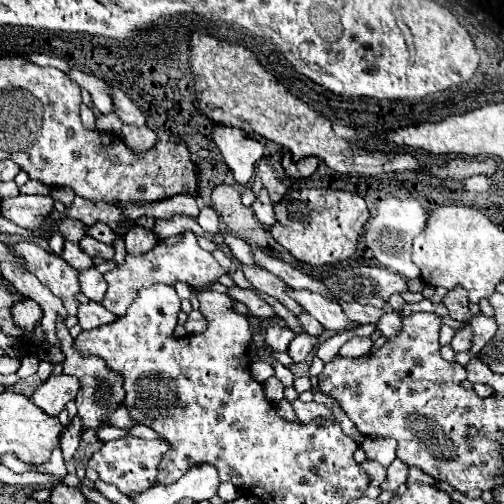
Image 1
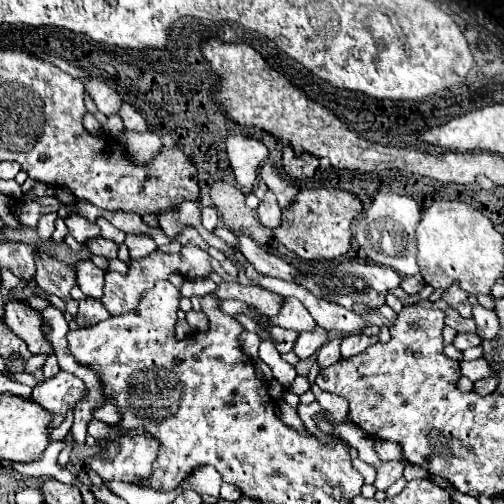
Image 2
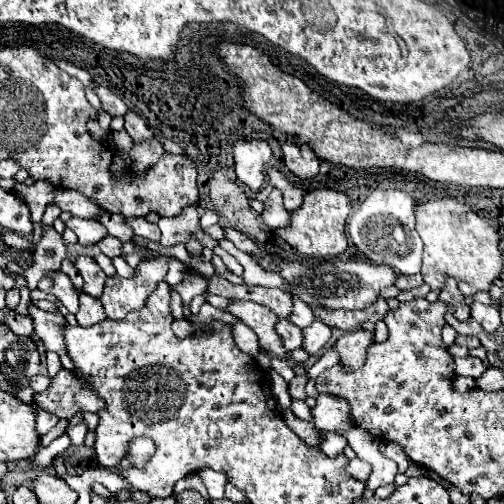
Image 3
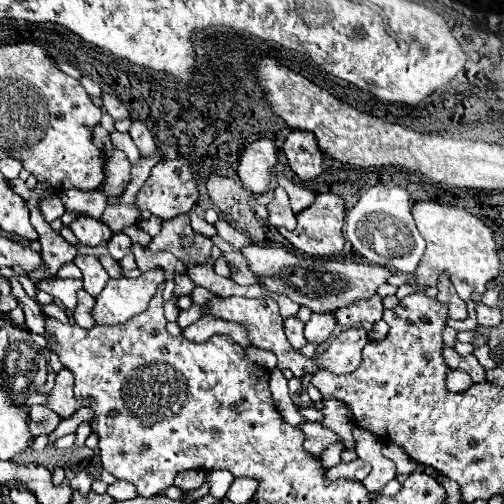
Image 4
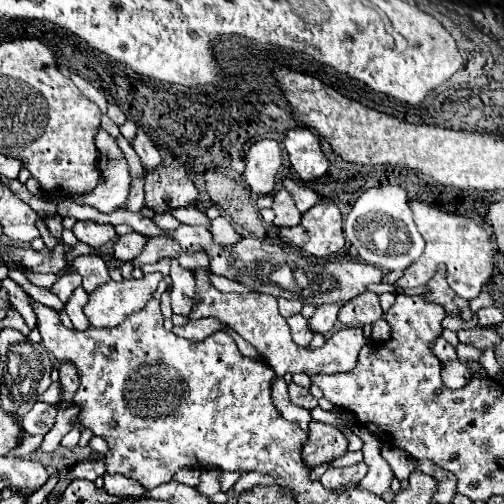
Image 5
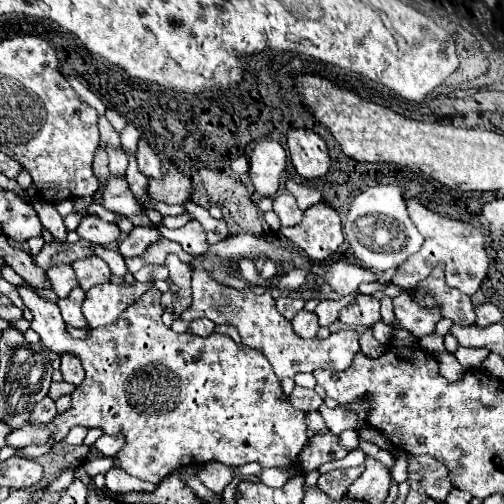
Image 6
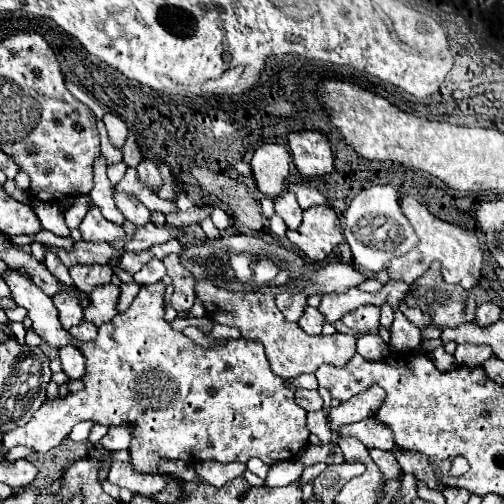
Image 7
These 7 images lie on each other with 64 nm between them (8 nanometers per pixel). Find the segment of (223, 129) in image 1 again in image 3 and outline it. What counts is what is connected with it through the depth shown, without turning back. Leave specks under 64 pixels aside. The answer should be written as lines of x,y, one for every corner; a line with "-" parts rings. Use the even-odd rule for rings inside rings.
238,140
234,144
236,176
252,192
258,192
266,180
266,166
272,160
272,148
266,140

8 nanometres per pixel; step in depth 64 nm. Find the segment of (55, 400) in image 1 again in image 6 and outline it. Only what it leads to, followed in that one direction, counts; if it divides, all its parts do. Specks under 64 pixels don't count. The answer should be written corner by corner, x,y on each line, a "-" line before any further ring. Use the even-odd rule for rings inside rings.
60,356
60,362
62,362
60,372
64,380
78,386
84,380
84,368
80,368
80,360
76,360
74,356

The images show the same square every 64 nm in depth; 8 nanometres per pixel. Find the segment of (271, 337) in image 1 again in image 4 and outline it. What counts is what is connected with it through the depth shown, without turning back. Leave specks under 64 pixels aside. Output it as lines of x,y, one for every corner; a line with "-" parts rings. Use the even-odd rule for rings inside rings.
292,316
292,318
284,320
284,328
286,328
286,336
288,336
290,344
296,350
300,350
306,344
306,340
304,340
304,322
300,318

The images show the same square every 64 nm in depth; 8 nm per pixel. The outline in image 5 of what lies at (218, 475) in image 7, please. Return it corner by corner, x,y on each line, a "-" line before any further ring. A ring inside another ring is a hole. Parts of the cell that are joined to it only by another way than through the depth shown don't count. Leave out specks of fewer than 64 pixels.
212,466
212,468
204,468
200,474
200,484
198,490
202,490
202,494
212,496
216,492
220,492
220,468

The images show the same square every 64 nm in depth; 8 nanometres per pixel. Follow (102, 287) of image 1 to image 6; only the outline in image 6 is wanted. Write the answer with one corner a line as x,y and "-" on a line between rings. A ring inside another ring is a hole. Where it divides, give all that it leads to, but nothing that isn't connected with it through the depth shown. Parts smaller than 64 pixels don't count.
98,256
76,260
76,264
72,264
72,268
74,268
78,284
80,284
80,288
84,292
88,292
90,288
94,288
96,284
102,284
102,282
110,280
110,268

